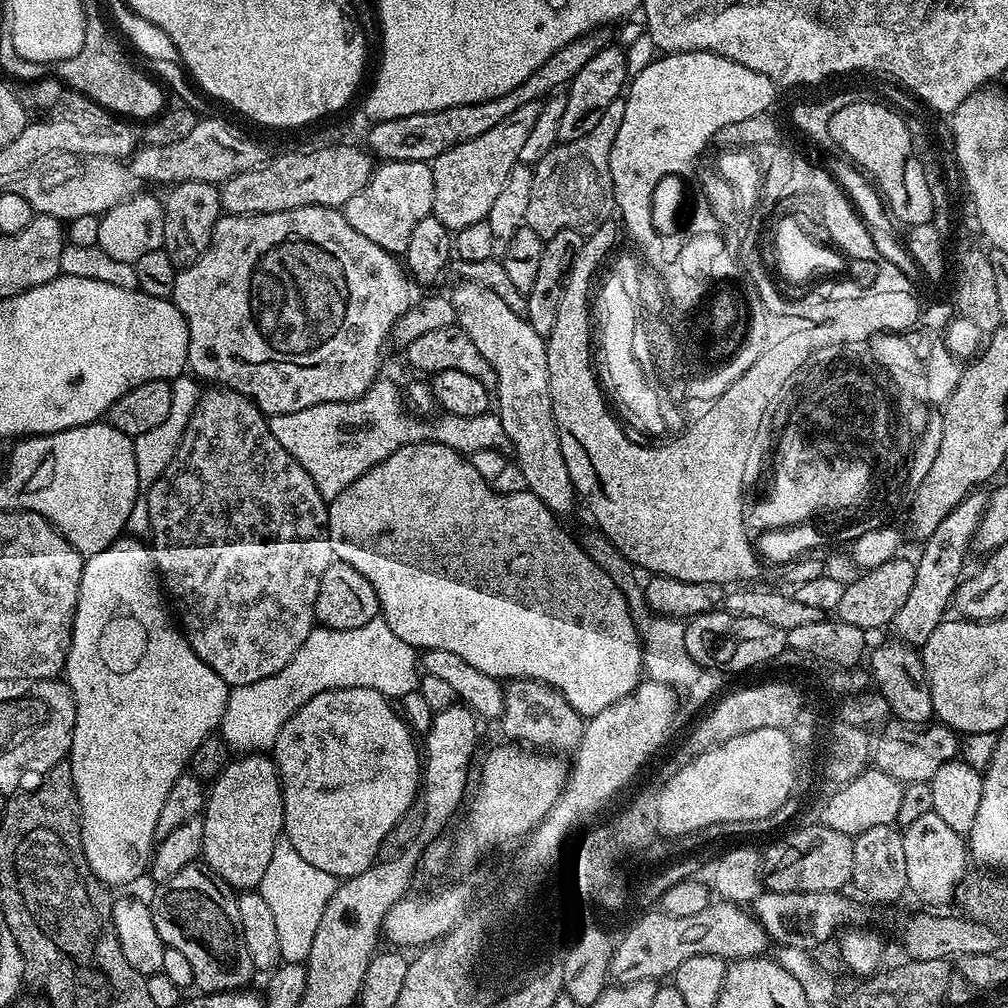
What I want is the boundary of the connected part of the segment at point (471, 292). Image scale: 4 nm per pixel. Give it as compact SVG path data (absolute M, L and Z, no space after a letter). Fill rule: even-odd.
M477 280L459 281L460 285L450 292L456 311L456 324L461 332L464 332L474 346L478 346L478 351L482 353L482 358L494 366L496 375L496 386L494 396L500 399L498 415L504 433L508 435L510 448L516 451L514 464L520 467L520 476L525 480L527 491L532 492L537 498L557 514L563 514L571 510L578 504L578 493L572 484L572 479L566 466L566 458L562 458L562 442L560 441L560 431L554 418L554 406L550 398L550 370L548 369L548 345L545 337L534 330L534 326L528 324L527 319L521 313L515 312L494 292L487 288L485 284L480 284Z

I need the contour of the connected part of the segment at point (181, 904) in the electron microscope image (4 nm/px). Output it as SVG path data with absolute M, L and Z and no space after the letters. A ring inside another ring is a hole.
M191 864L174 878L159 881L155 885L156 893L150 899L154 926L158 926L158 934L162 942L169 948L178 950L190 962L194 970L193 985L201 993L210 992L235 992L243 989L252 980L254 969L250 962L250 954L246 950L246 938L242 938L242 922L236 905L237 897L233 889L229 888L223 880L219 880L207 867Z

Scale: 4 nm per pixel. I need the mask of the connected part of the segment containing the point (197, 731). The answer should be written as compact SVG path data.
M121 538L106 550L102 550L102 554L94 554L85 559L73 620L72 641L69 642L69 654L62 676L74 694L76 703L76 725L72 735L70 763L76 797L80 803L82 850L86 854L86 862L92 873L103 884L109 886L132 884L143 872L145 875L149 871L154 845L157 843L158 813L166 802L166 794L170 794L170 786L174 786L174 782L178 782L178 778L185 775L186 765L191 761L194 750L198 750L198 742L202 742L202 738L206 738L213 730L219 729L230 691L230 685L209 664L202 662L202 658L198 658L198 654L192 649L192 643L174 620L172 625L172 620L164 609L164 600L166 601L166 596L162 591L160 573L156 570L156 557L152 555L151 547L143 539Z

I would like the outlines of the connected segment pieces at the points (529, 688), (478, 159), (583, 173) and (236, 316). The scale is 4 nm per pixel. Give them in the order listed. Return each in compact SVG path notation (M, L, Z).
M513 680L504 689L504 724L505 737L543 750L548 754L575 753L576 747L582 742L582 734L586 720L566 702L566 698L557 688L552 688L540 680Z
M539 103L518 106L518 110L514 110L510 118L502 118L494 130L486 130L486 134L478 134L478 138L470 138L470 142L462 142L462 146L454 146L431 161L434 174L432 215L453 230L487 220L498 194L502 194L502 186L506 186L506 178L510 178L517 166L519 151L526 146L526 138L534 130L540 112Z
M623 99L610 102L606 114L602 114L602 122L577 140L565 140L557 143L548 150L543 159L535 163L532 173L532 189L530 190L530 206L526 212L527 227L535 230L538 235L545 238L558 234L562 230L574 230L587 234L598 230L607 220L613 219L617 211L616 187L614 178L610 174L610 150L614 146L614 138L618 138L618 126L622 126L624 113Z
M302 206L294 210L253 216L221 215L219 222L212 228L212 241L207 250L192 264L177 271L170 297L188 327L188 368L191 375L201 381L212 380L208 382L249 396L267 417L294 414L298 410L306 410L322 402L359 400L368 393L368 387L381 375L380 363L383 362L384 356L380 351L393 335L398 318L402 318L406 310L419 304L422 299L422 292L419 292L421 289L416 280L406 271L405 265L396 260L399 259L393 253L382 250L382 246L374 246L370 238L358 234L358 230L354 230L354 226L346 222L343 211L338 208Z

